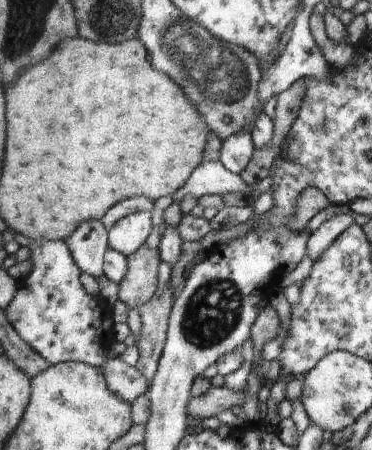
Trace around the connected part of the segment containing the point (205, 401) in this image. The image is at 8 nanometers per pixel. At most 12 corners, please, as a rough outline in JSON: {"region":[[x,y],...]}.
{"region":[[225,386],[211,387],[191,398],[189,421],[217,416],[241,406],[246,394]]}

